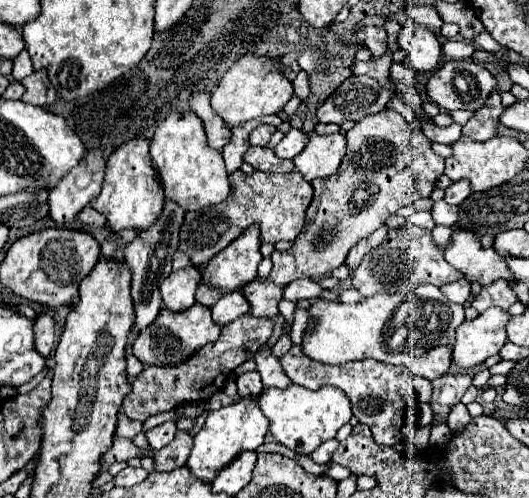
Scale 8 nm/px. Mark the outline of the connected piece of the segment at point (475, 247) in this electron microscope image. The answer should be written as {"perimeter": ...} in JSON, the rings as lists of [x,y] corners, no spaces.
{"perimeter":[[[455,230],[453,240],[445,250],[445,260],[455,270],[463,272],[465,280],[471,284],[477,282],[487,286],[497,278],[511,278],[511,272],[507,272],[501,256],[493,248],[483,250],[479,238],[467,230]]]}

